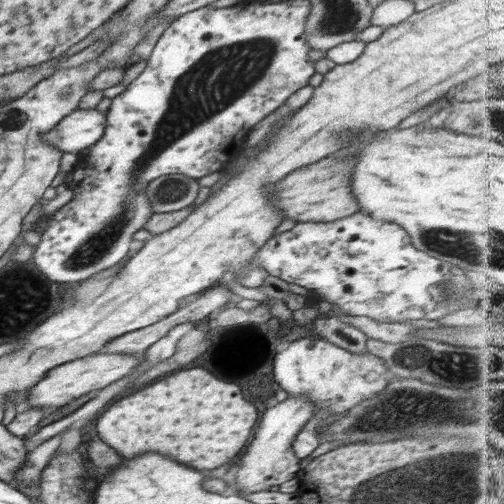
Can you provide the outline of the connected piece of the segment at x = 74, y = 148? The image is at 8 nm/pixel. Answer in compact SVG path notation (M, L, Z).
M77 108L64 117L54 128L43 136L48 144L61 152L79 154L102 138L106 128L106 112L95 108Z

